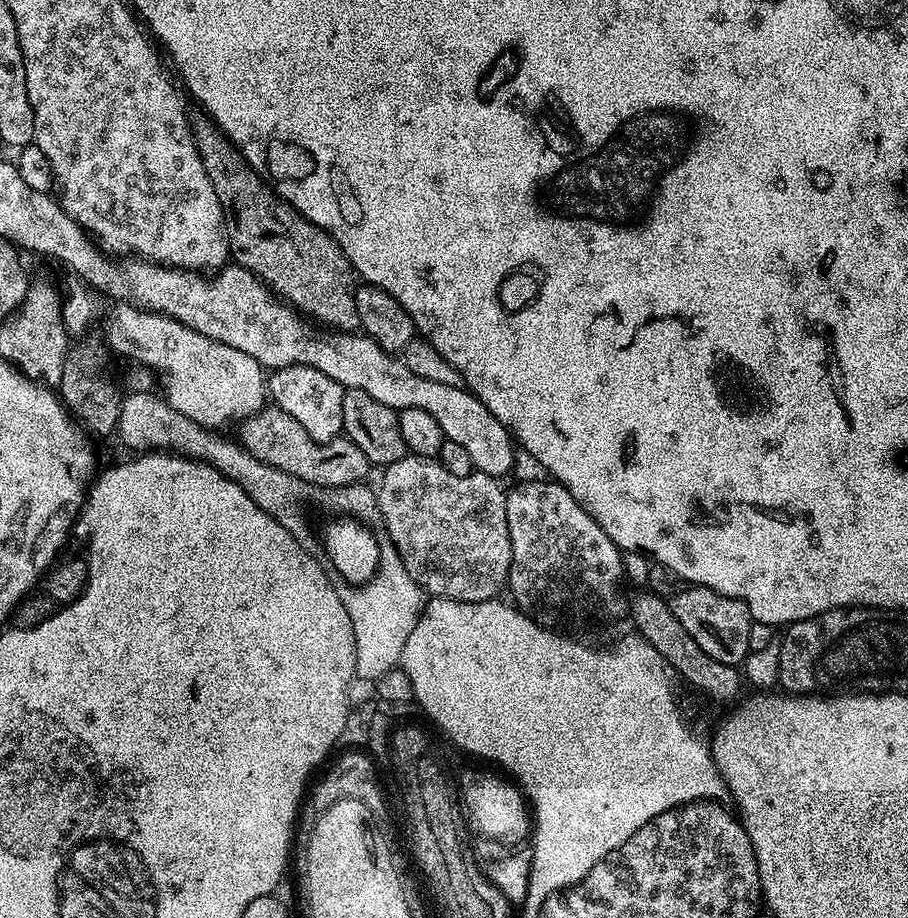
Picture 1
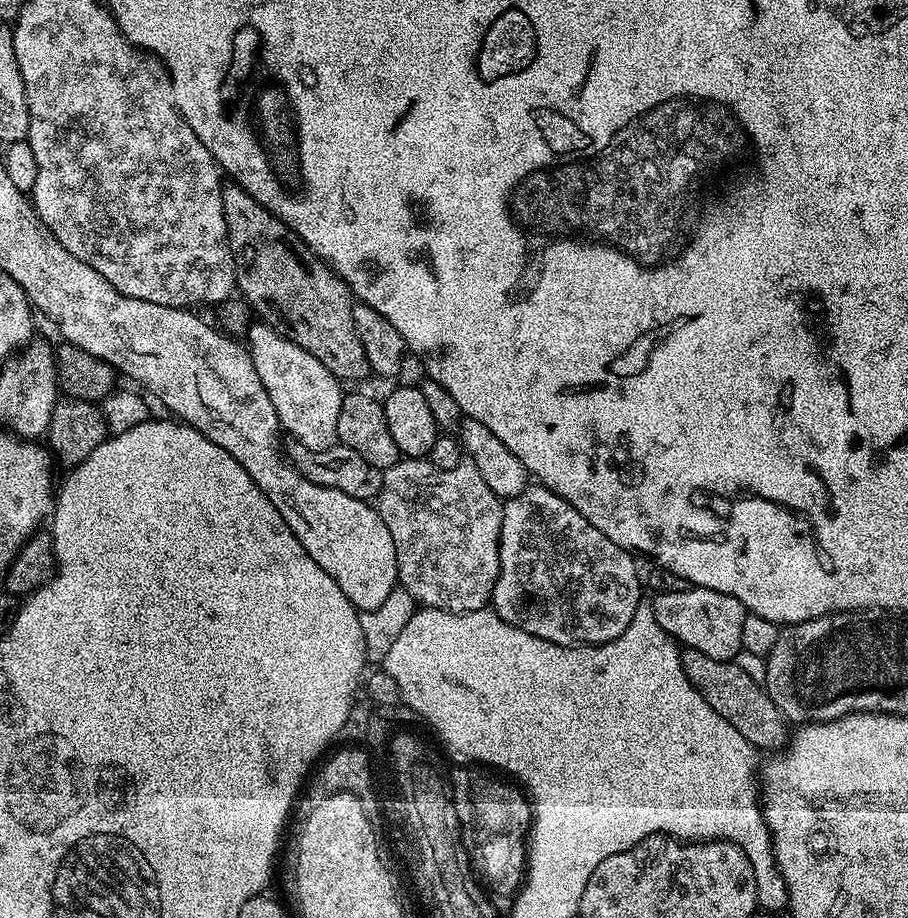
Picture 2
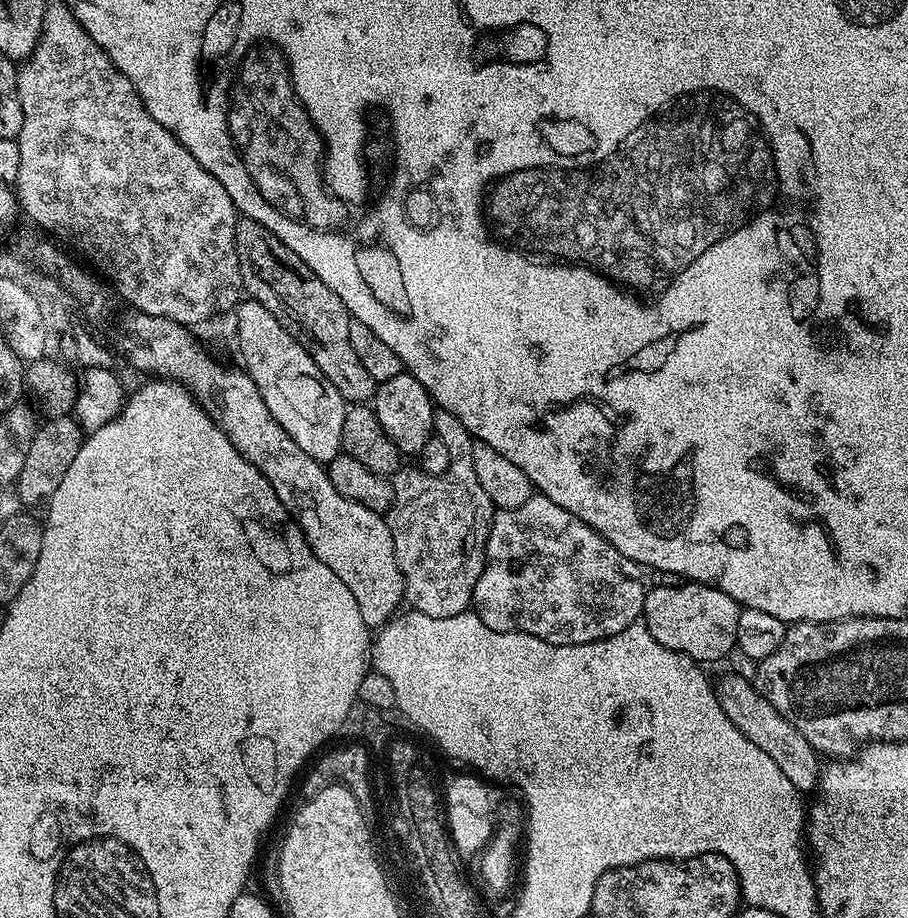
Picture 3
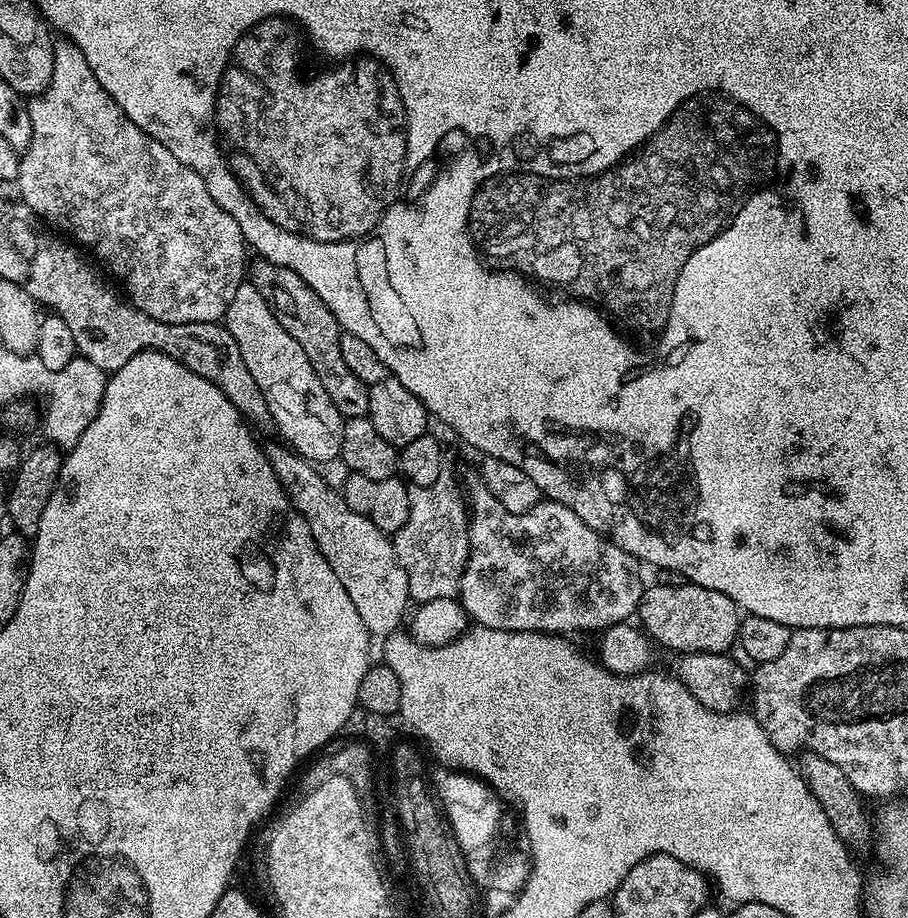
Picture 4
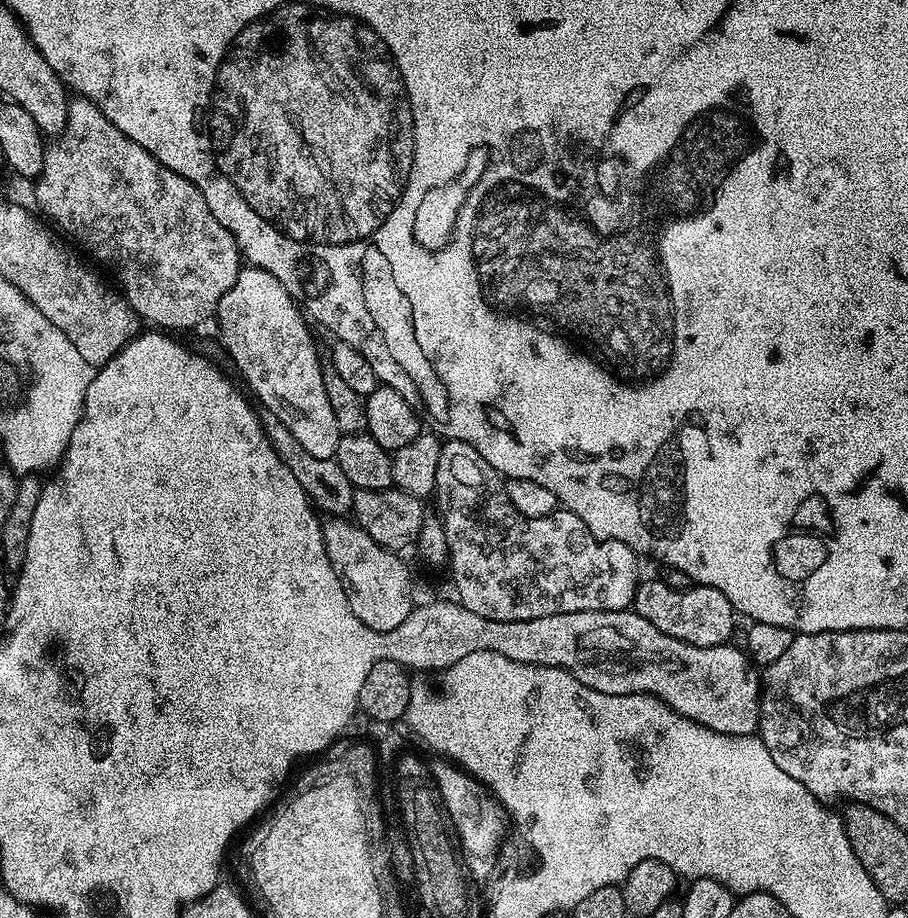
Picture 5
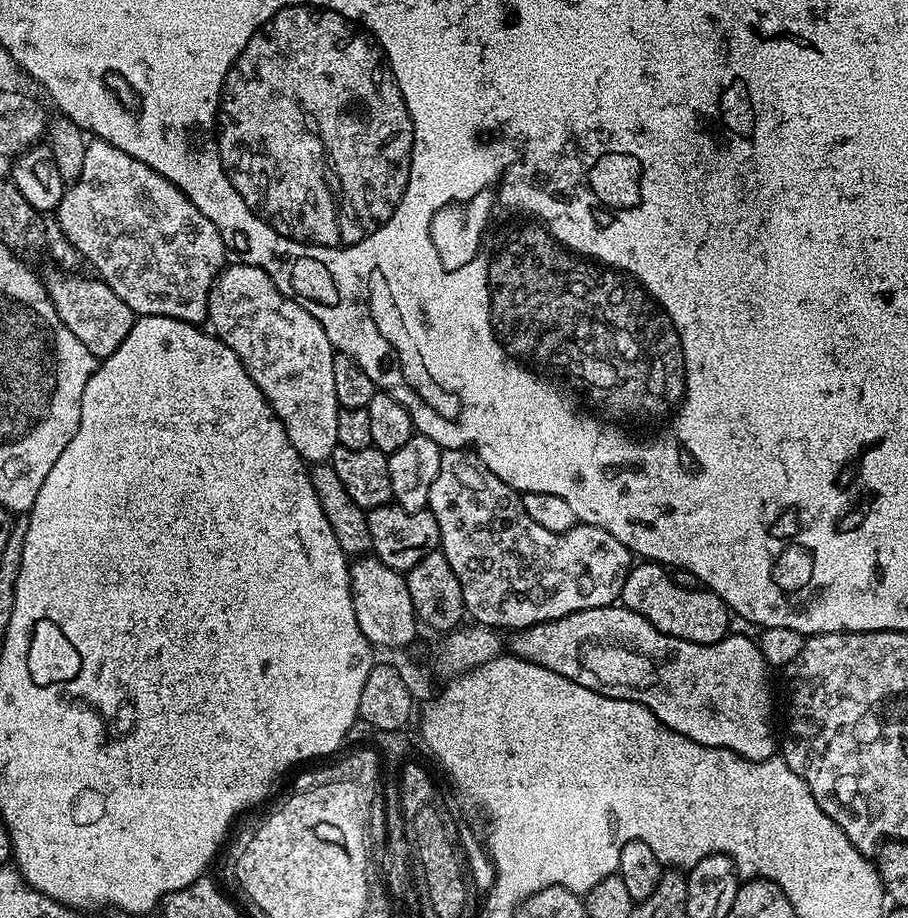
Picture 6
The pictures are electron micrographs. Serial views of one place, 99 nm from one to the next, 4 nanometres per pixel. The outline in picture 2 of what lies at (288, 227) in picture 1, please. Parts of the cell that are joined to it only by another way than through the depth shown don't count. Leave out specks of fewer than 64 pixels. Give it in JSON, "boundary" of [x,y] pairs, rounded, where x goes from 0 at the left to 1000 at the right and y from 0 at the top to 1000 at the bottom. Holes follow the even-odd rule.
{"boundary":[[[251,198],[246,202],[244,229],[251,247],[256,284],[260,288],[260,314],[282,334],[286,343],[283,345],[298,353],[316,370],[333,377],[333,381],[346,386],[346,390],[350,390],[350,394],[355,394],[355,399],[359,399],[359,403],[363,403],[363,407],[368,407],[371,414],[396,414],[401,408],[406,408],[403,386],[399,381],[394,359],[390,359],[390,324],[379,304],[362,288],[348,280],[305,235],[275,216],[275,211],[271,211],[264,200]]]}

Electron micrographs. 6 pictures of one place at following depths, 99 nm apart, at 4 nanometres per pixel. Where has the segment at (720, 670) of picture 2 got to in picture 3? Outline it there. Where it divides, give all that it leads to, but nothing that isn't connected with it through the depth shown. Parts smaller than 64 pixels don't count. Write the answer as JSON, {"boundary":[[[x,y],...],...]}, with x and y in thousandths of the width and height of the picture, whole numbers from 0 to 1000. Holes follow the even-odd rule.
{"boundary":[[[807,734],[798,735],[793,742],[787,742],[786,748],[791,769],[795,769],[800,782],[804,782],[804,786],[808,786],[808,791],[813,791],[813,795],[817,795],[817,800],[822,800],[822,804],[830,808],[830,813],[844,817],[844,821],[852,826],[857,839],[861,839],[861,843],[866,843],[866,847],[874,852],[882,865],[898,864],[905,840],[905,828],[898,813],[885,803],[883,795],[879,795],[879,791],[874,791],[874,786],[861,782],[861,778],[857,778],[857,773],[852,773],[848,765],[844,765],[829,742]]]}

